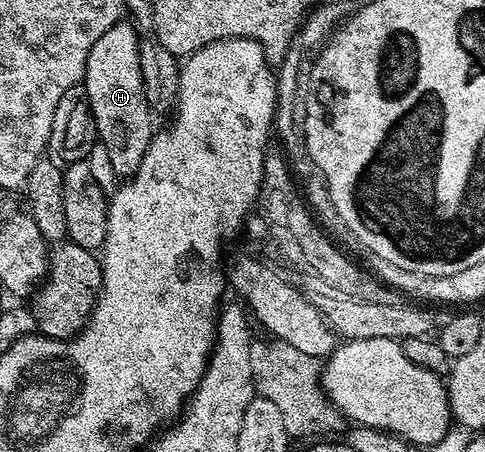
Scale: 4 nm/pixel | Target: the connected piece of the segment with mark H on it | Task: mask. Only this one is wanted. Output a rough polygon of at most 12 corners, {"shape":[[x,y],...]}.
{"shape":[[120,20],[93,44],[83,85],[119,178],[155,131],[138,29]]}

